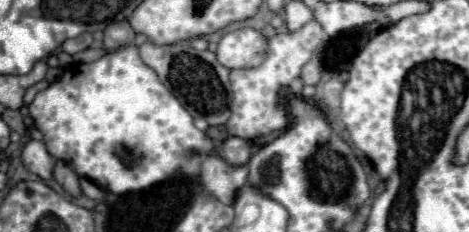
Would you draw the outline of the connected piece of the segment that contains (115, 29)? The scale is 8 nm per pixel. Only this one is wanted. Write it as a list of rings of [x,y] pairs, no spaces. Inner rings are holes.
[[[128,21],[122,23],[112,23],[110,27],[104,29],[104,47],[106,49],[118,49],[122,45],[130,45],[134,41],[134,31],[128,25]]]

